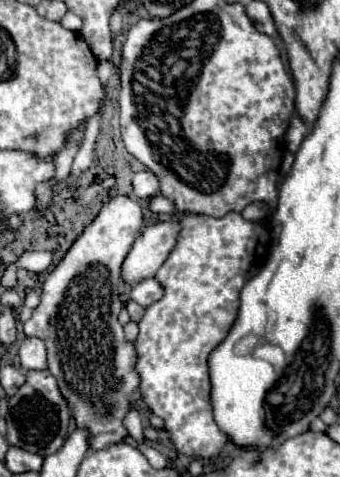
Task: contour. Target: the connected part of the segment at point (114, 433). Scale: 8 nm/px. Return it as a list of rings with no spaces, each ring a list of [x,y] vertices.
[[[114,197],[110,203],[106,203],[104,207],[102,207],[102,211],[98,213],[98,217],[84,229],[84,233],[74,241],[74,245],[70,247],[70,251],[66,253],[66,257],[56,265],[56,269],[46,277],[46,281],[44,281],[44,285],[42,285],[42,299],[40,299],[40,305],[36,307],[36,311],[32,313],[32,317],[24,323],[24,335],[26,337],[38,337],[38,339],[44,339],[44,343],[46,343],[46,349],[48,349],[48,371],[58,379],[58,385],[60,385],[60,391],[62,391],[62,395],[66,397],[66,401],[72,405],[72,413],[74,413],[74,419],[76,419],[76,425],[78,427],[86,427],[86,429],[90,429],[90,449],[104,449],[104,447],[108,447],[108,445],[112,445],[112,443],[120,443],[126,435],[128,435],[128,431],[124,429],[124,425],[122,425],[122,419],[124,419],[124,415],[128,413],[128,409],[130,409],[130,397],[138,391],[138,373],[136,373],[136,369],[134,369],[134,365],[136,365],[136,353],[134,353],[134,343],[126,343],[126,339],[124,339],[124,329],[122,329],[122,325],[118,323],[118,313],[120,313],[120,309],[122,309],[122,301],[120,301],[120,295],[118,295],[118,291],[116,291],[116,283],[120,283],[120,267],[122,267],[122,261],[124,261],[124,257],[128,255],[128,251],[130,251],[130,247],[132,247],[132,243],[134,243],[134,239],[140,235],[140,229],[142,229],[142,225],[144,225],[144,215],[142,215],[142,207],[140,207],[140,203],[136,201],[136,199],[130,199],[130,197]]]

